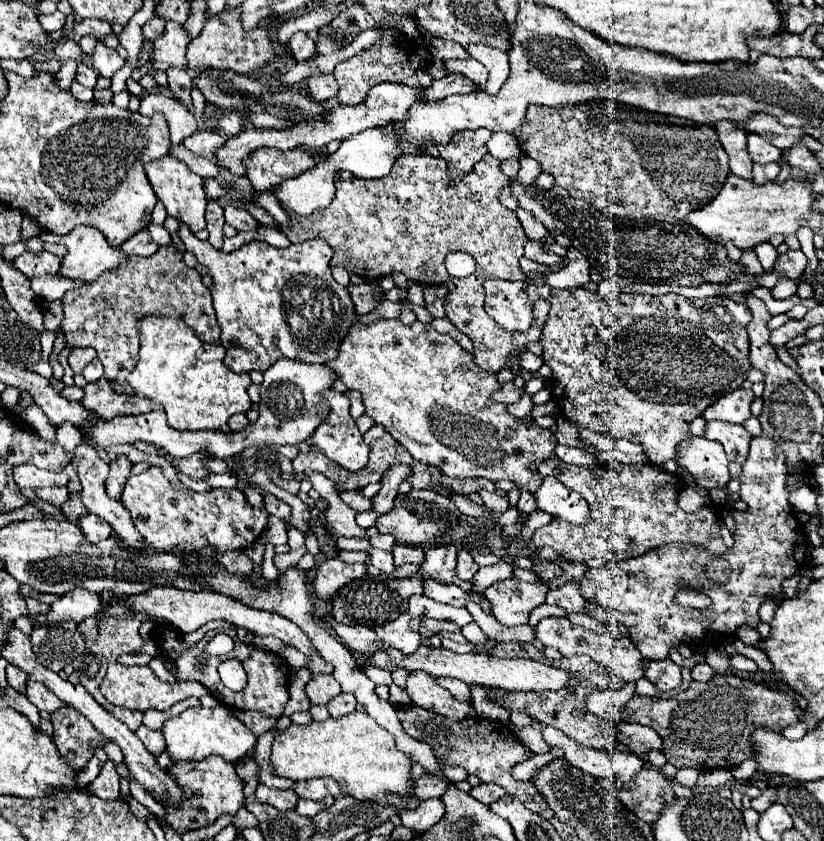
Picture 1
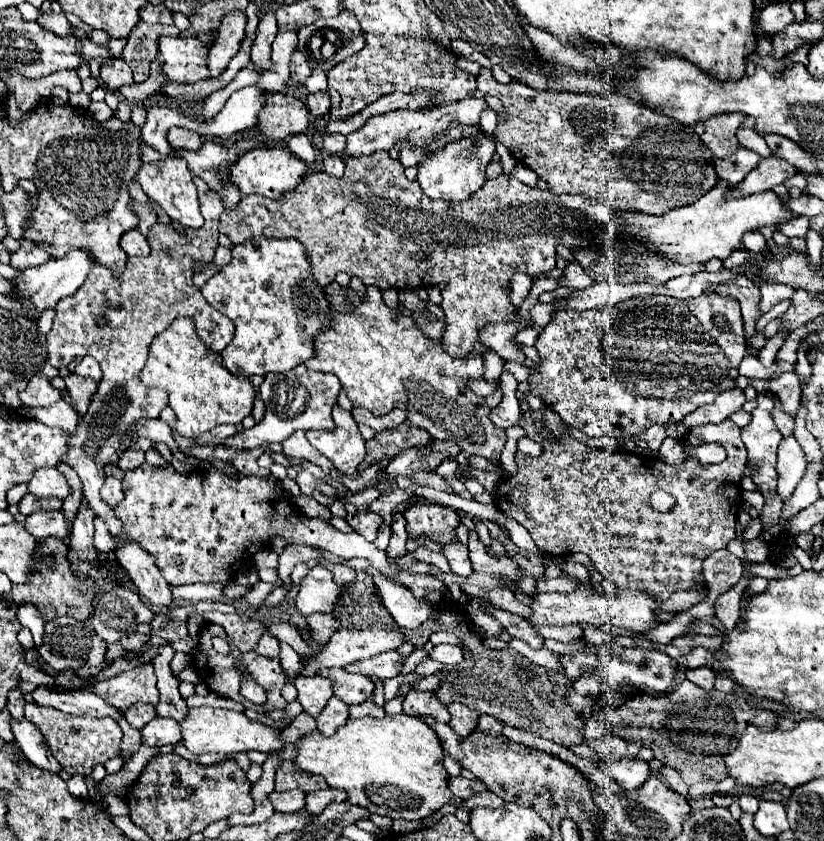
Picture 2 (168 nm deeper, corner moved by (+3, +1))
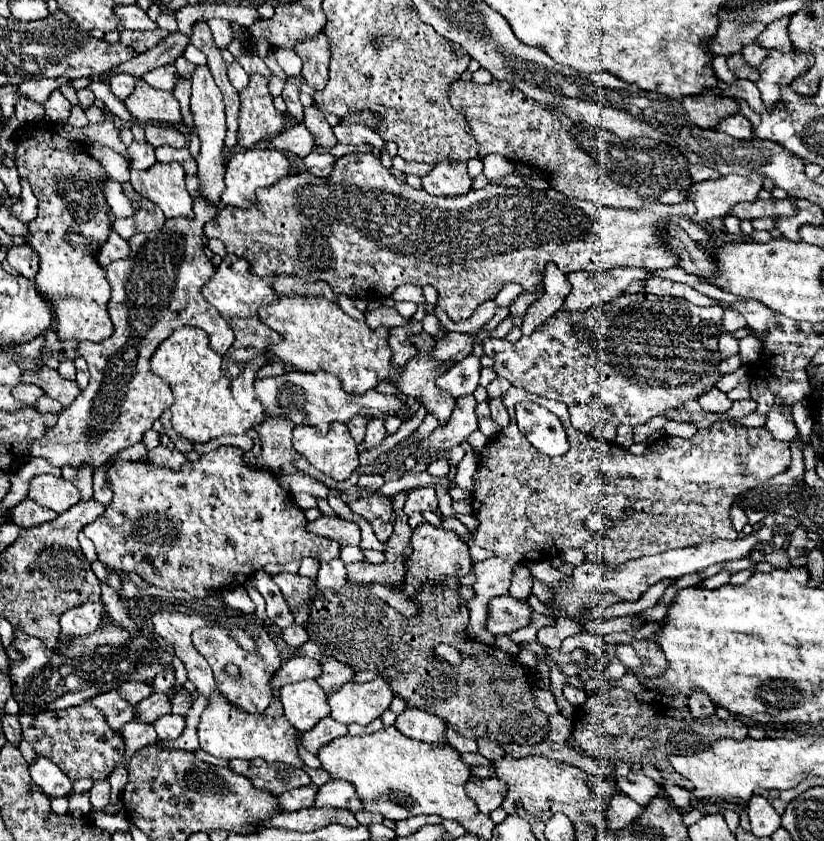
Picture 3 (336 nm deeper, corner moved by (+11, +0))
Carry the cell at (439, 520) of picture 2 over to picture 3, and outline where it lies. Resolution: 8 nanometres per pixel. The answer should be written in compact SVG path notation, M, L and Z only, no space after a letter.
M418 487L418 489L412 489L408 493L408 499L406 499L406 505L404 505L404 513L410 515L410 513L422 513L422 511L436 511L438 507L438 499L436 499L436 493L432 487Z

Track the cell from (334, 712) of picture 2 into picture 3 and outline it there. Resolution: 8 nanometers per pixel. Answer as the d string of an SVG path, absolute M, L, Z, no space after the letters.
M326 717L326 719L318 721L318 725L316 725L314 729L310 729L308 733L302 735L302 745L304 745L304 749L310 751L312 755L318 755L320 747L324 747L324 745L328 745L332 739L344 737L344 735L348 735L346 725L336 723L336 721L332 721L330 717Z

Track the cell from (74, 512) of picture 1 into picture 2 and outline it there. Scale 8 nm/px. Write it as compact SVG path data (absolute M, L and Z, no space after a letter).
M64 510L36 512L36 514L28 516L24 526L36 538L50 538L50 536L54 536L54 538L64 540L70 534L70 530L72 530L70 522L66 520Z

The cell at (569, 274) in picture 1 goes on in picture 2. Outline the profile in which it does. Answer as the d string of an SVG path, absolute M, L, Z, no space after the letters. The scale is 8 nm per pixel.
M542 278L542 280L538 280L534 286L532 286L532 290L530 290L530 296L540 296L542 292L550 292L550 290L556 290L558 288L558 280L560 278Z

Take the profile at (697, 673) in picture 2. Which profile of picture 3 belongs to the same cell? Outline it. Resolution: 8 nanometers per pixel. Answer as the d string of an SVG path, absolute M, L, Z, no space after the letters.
M696 691L696 693L690 695L690 699L688 699L688 709L690 709L690 713L692 713L694 719L710 717L710 715L714 715L714 711L716 711L716 707L714 707L712 701L708 699L708 695L702 693L702 691Z

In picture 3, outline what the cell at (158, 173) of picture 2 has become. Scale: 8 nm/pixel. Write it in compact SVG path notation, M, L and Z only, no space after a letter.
M154 163L144 171L130 171L138 195L158 205L166 217L192 217L192 197L184 185L186 171L180 163Z

